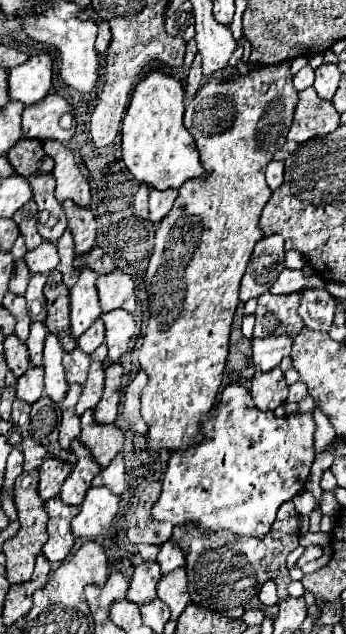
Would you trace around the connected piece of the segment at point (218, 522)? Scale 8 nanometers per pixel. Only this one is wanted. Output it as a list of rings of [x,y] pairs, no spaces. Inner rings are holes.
[[[240,384],[224,388],[216,406],[216,416],[202,424],[204,442],[190,446],[184,452],[170,456],[168,470],[162,480],[162,494],[152,508],[152,516],[158,522],[180,524],[194,520],[200,530],[230,530],[238,536],[266,536],[276,518],[278,508],[304,492],[314,462],[314,432],[316,422],[312,412],[294,412],[284,418],[276,418],[272,412],[262,412],[252,402],[250,392]]]

